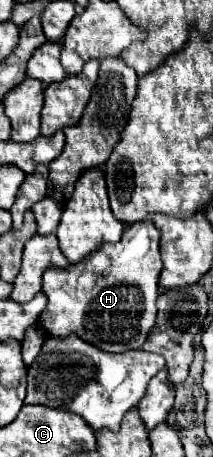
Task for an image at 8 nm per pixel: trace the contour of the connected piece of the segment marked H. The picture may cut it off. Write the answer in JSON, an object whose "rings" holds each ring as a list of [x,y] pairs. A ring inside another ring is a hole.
{"rings":[[[147,219],[131,225],[119,243],[103,245],[77,265],[47,269],[47,273],[43,273],[47,307],[37,321],[45,337],[77,335],[109,353],[141,349],[157,319],[157,283],[163,269],[159,242],[159,231],[153,221]]]}

